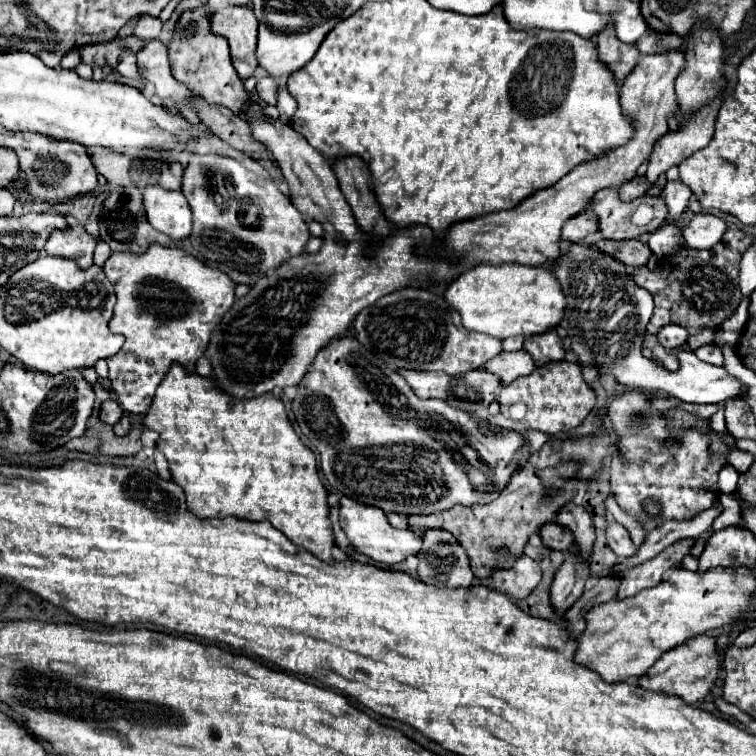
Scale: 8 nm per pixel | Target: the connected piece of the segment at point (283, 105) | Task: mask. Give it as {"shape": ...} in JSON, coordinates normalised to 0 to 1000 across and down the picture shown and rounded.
{"shape":[[[366,114],[366,146],[369,146],[372,161],[382,161],[385,153],[390,151],[390,146],[393,146],[393,135],[377,114]]]}

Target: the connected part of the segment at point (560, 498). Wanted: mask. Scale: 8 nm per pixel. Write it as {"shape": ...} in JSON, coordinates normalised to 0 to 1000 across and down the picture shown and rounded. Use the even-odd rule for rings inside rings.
{"shape":[[[697,614],[694,622],[689,622],[679,630],[673,643],[660,653],[660,659],[655,664],[642,667],[642,669],[623,669],[623,672],[602,669],[591,677],[578,677],[578,680],[570,680],[570,683],[541,683],[541,698],[554,701],[554,704],[562,704],[562,701],[570,701],[570,698],[583,698],[583,701],[597,704],[610,717],[610,722],[615,722],[628,762],[642,767],[642,765],[649,762],[649,754],[655,754],[655,749],[671,751],[671,749],[676,749],[676,743],[681,738],[692,735],[692,725],[694,725],[700,709],[705,704],[710,704],[718,693],[731,690],[737,675],[742,669],[747,669],[755,661],[755,656],[763,653],[763,648],[774,640],[776,638],[771,638],[766,632],[753,635],[750,643],[747,643],[750,648],[721,659],[721,656],[716,656],[718,653],[716,651],[718,648],[716,635],[708,630],[705,616]],[[660,725],[668,725],[679,738],[657,738],[655,730]]]}

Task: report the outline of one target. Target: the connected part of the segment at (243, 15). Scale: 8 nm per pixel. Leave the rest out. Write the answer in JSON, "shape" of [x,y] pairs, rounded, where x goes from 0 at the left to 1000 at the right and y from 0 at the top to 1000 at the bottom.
{"shape":[[[303,8],[279,21],[279,42],[298,48],[306,63],[306,79],[319,106],[335,101],[340,90],[340,24],[327,8]]]}

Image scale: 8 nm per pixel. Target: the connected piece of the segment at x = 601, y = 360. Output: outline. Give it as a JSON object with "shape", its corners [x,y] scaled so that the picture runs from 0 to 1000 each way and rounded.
{"shape":[[[755,325],[753,336],[742,339],[731,352],[731,362],[747,376],[750,410],[739,437],[747,442],[750,458],[766,468],[771,481],[787,484],[795,495],[811,495],[819,508],[832,516],[890,524],[914,534],[951,534],[972,526],[985,526],[988,513],[980,503],[962,495],[959,487],[925,476],[914,463],[896,463],[901,489],[885,492],[866,476],[848,468],[853,431],[864,415],[864,394],[856,384],[840,378],[827,362],[827,352],[813,341],[782,328]]]}

